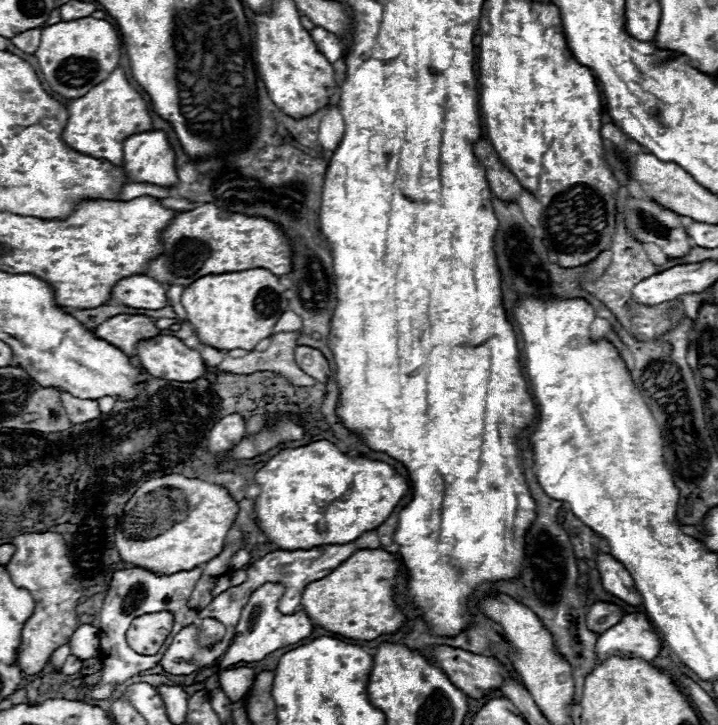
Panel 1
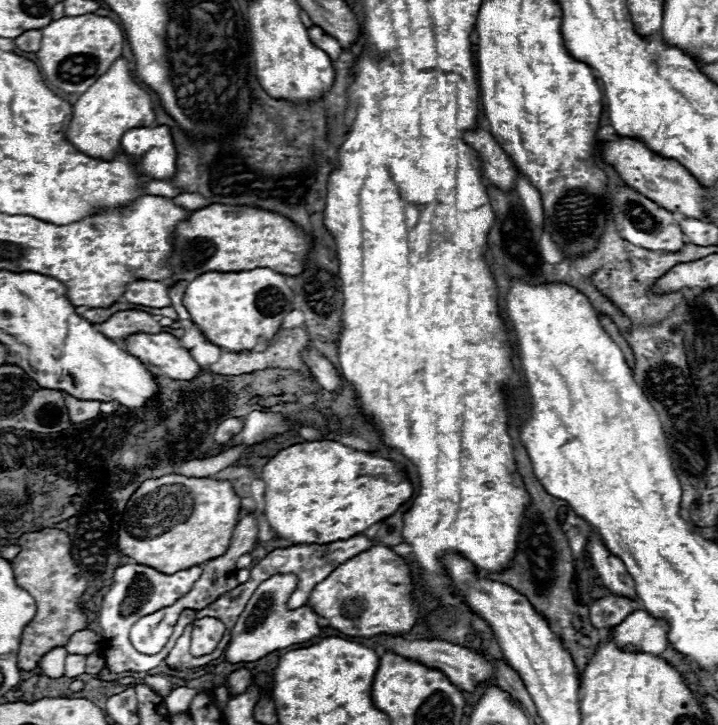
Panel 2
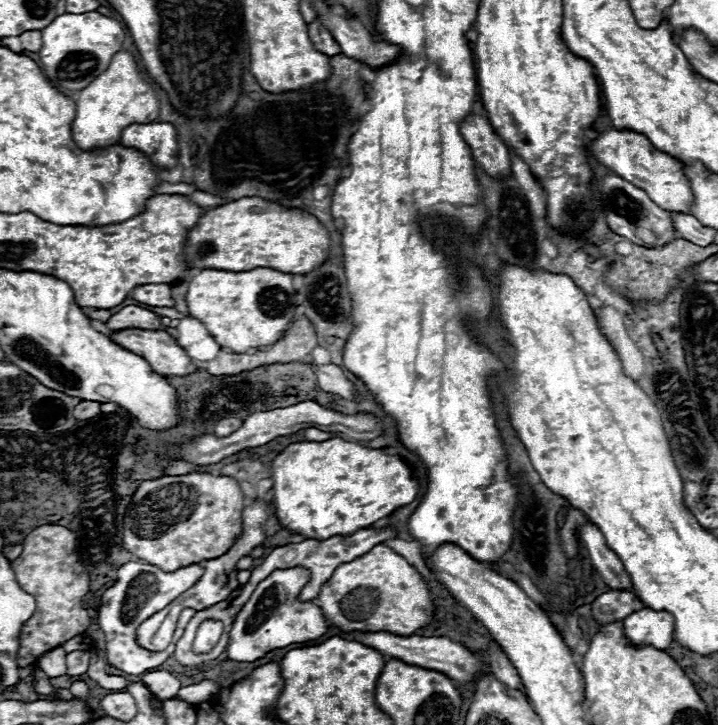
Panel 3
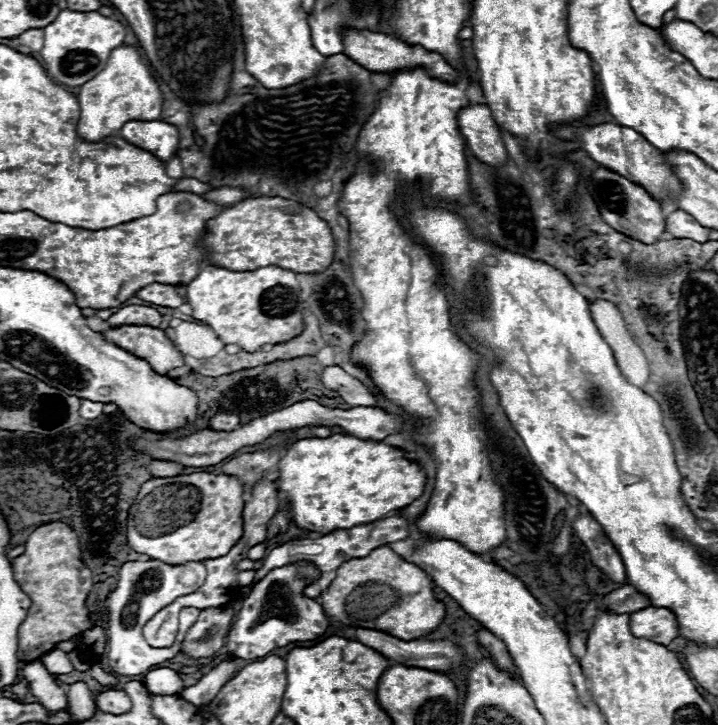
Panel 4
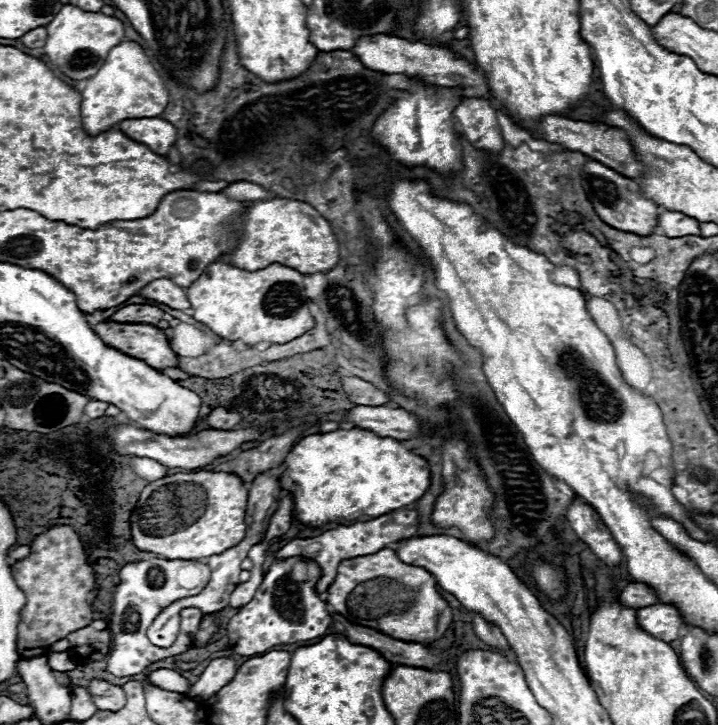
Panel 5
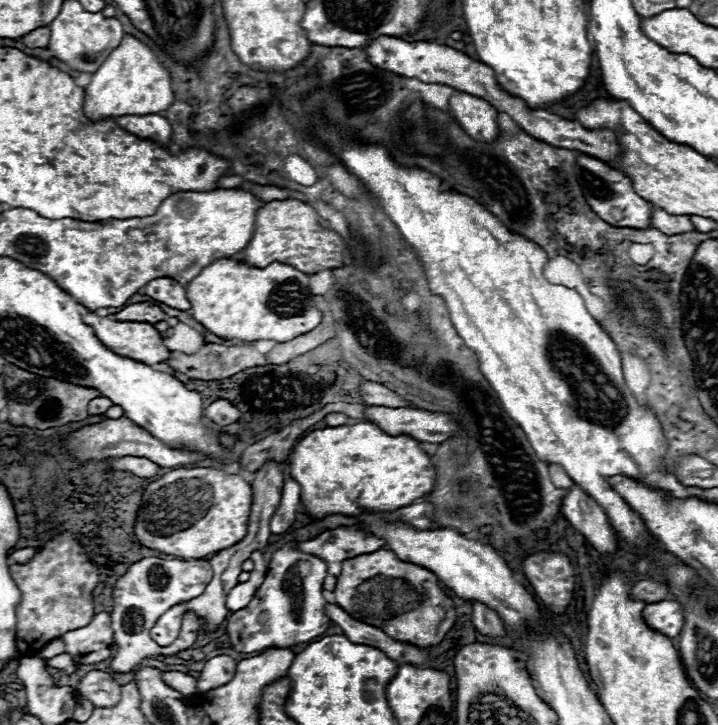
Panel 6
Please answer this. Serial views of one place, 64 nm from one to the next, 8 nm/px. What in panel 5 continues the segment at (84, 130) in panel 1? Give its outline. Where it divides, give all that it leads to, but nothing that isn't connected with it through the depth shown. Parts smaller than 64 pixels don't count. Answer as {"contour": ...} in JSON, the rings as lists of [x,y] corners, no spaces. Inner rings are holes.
{"contour":[[[126,40],[120,46],[114,46],[98,74],[86,80],[80,106],[82,128],[90,136],[96,136],[128,118],[156,118],[164,112],[166,104],[168,90],[164,86],[164,80],[160,78],[160,74],[156,72],[140,44]]]}

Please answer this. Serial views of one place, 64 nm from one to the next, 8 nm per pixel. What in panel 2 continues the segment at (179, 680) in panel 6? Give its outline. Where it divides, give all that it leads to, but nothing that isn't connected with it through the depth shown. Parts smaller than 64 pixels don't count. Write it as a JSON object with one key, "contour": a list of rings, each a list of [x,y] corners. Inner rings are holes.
{"contour":[[[148,676],[144,682],[146,682],[152,690],[156,690],[160,696],[166,696],[166,694],[172,690],[172,686],[168,684],[168,678],[164,678],[164,676]]]}

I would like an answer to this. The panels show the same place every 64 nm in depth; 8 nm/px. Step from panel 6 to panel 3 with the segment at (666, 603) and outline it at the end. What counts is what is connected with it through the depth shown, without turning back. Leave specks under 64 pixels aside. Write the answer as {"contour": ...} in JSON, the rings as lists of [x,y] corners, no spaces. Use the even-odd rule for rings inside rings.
{"contour":[[[642,608],[624,618],[624,636],[632,646],[652,646],[666,650],[672,642],[674,618],[668,612],[654,612]]]}

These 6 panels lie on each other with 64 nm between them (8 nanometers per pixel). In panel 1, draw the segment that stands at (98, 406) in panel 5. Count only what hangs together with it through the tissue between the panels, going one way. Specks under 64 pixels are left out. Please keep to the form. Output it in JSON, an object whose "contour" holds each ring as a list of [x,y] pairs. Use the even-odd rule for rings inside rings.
{"contour":[[[60,390],[60,400],[62,400],[62,406],[72,424],[84,424],[84,422],[90,422],[92,418],[100,416],[96,400],[80,400],[80,398],[70,396],[64,390]]]}

